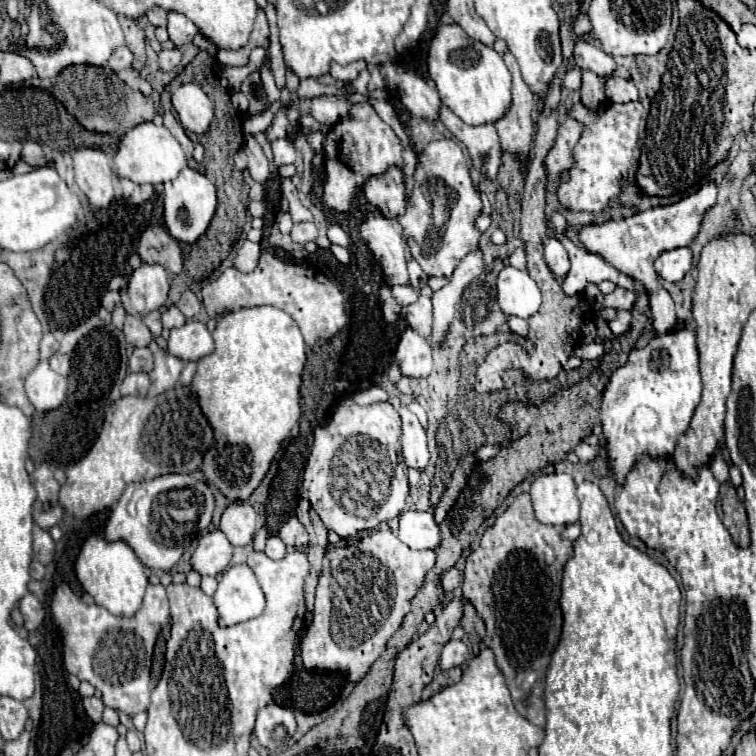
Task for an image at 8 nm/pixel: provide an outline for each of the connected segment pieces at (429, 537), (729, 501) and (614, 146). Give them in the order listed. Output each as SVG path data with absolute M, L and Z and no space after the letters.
M403 511L399 515L399 539L413 551L435 549L439 527L429 511Z
M721 483L721 509L723 509L723 523L729 529L733 541L739 547L749 545L749 523L747 523L747 513L743 507L743 501L737 497L735 487L731 483Z
M639 101L631 103L609 103L603 107L601 117L589 117L589 109L581 103L573 105L573 117L585 121L585 133L575 147L575 169L567 183L561 183L557 189L559 203L569 211L603 211L611 199L615 199L621 191L623 181L627 179L627 171L631 167L633 151L637 145L639 121L643 107Z

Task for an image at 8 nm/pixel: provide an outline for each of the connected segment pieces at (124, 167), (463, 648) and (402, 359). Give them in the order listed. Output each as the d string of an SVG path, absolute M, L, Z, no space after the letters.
M149 121L149 123L141 123L141 125L129 129L121 137L117 151L113 155L113 165L115 165L117 177L129 179L133 183L159 185L159 183L165 183L165 181L171 181L173 177L177 177L179 171L187 165L187 161L185 161L181 145L169 133L169 129L165 129L163 125L157 127L155 123Z
M449 641L441 653L441 669L451 669L451 667L459 667L469 659L469 649L463 641Z
M405 327L401 333L401 339L397 343L395 361L397 361L403 375L427 377L433 367L429 341L423 335L419 335L415 329Z

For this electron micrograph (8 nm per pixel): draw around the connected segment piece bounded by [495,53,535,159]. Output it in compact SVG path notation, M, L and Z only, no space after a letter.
M511 53L503 55L505 65L509 67L513 75L513 87L511 87L511 107L509 111L495 121L495 129L501 139L501 147L511 153L519 153L521 159L531 149L531 137L533 137L533 95L529 93L529 87L523 83L517 59Z

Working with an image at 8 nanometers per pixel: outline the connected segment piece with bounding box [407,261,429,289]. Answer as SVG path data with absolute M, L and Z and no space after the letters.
M409 261L407 269L409 269L409 283L411 283L411 287L413 287L413 289L423 287L425 279L429 279L429 277L427 277L427 275L421 271L421 267L417 265L417 261Z

